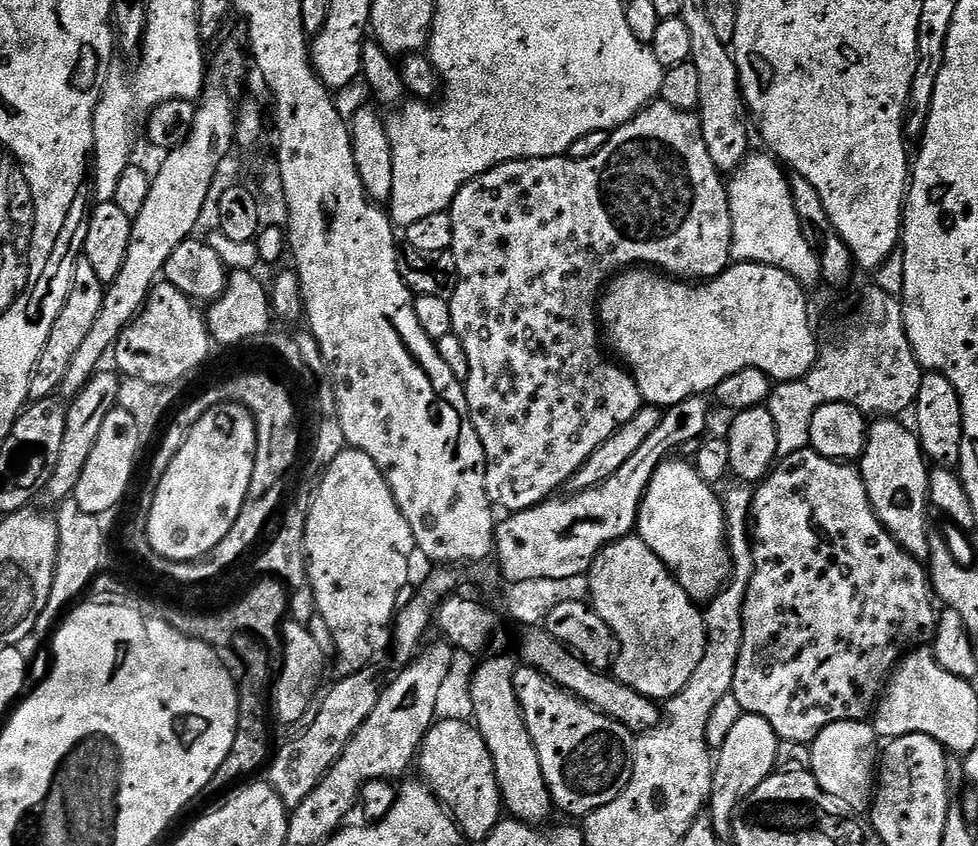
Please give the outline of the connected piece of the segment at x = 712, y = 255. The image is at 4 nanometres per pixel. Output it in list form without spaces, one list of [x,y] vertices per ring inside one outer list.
[[[653,102],[621,128],[612,129],[606,146],[602,146],[602,150],[598,150],[590,158],[569,160],[564,156],[551,156],[533,160],[511,160],[494,166],[489,172],[466,182],[462,190],[458,190],[452,200],[450,215],[454,222],[454,242],[450,250],[458,262],[456,289],[450,301],[452,335],[460,339],[466,349],[466,358],[470,358],[464,393],[472,425],[484,447],[486,494],[497,509],[505,508],[503,511],[508,514],[521,512],[559,493],[563,489],[560,487],[571,481],[572,475],[586,463],[590,454],[594,454],[594,450],[598,450],[598,446],[602,446],[606,438],[610,438],[610,434],[630,422],[630,418],[634,418],[634,414],[638,414],[642,407],[640,387],[636,385],[632,373],[619,363],[611,364],[600,349],[602,332],[598,327],[598,297],[609,283],[610,277],[629,266],[651,266],[676,278],[691,278],[693,281],[703,282],[720,276],[730,266],[732,211],[726,180],[714,166],[710,150],[706,150],[699,115],[696,112],[683,112],[663,102]]]

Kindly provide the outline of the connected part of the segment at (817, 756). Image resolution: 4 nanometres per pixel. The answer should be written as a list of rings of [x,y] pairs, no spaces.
[[[843,720],[842,722],[834,722],[833,724],[827,724],[822,731],[818,734],[818,738],[813,740],[811,745],[812,750],[812,777],[818,782],[818,786],[822,790],[826,790],[826,794],[834,794],[834,798],[842,798],[842,802],[846,802],[846,806],[855,808],[857,810],[864,810],[871,805],[874,799],[874,781],[878,776],[878,737],[871,723],[864,720]]]

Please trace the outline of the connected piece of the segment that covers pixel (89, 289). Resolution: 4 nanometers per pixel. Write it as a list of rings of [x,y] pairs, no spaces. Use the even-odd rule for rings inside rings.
[[[77,259],[74,266],[72,289],[66,298],[66,306],[62,306],[62,314],[58,314],[58,322],[54,322],[54,330],[50,330],[50,338],[46,338],[46,346],[42,350],[42,358],[36,363],[36,373],[32,376],[29,401],[47,400],[53,394],[60,392],[62,382],[66,378],[66,370],[70,370],[70,362],[74,354],[78,354],[83,340],[90,334],[94,322],[102,310],[105,285],[98,278],[94,266],[86,259]]]

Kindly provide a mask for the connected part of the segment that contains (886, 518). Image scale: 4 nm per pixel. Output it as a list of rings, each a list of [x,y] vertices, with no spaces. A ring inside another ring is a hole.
[[[876,418],[869,423],[866,446],[858,467],[868,491],[872,509],[884,524],[884,529],[911,556],[924,558],[928,552],[930,505],[928,502],[929,461],[920,446],[920,438],[896,418]]]

